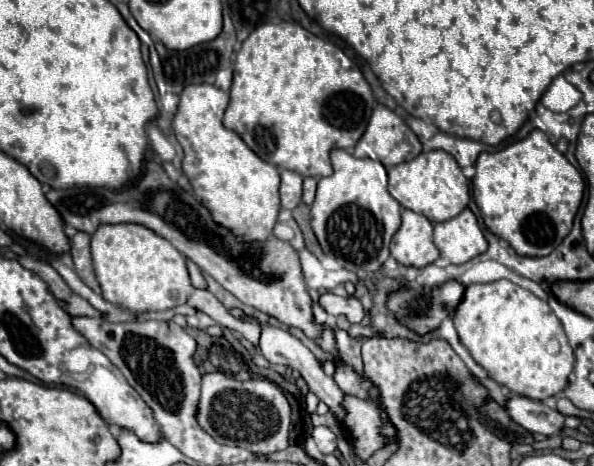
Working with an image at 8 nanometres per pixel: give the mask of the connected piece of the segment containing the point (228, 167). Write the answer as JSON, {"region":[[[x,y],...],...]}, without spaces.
{"region":[[[193,84],[181,92],[173,132],[185,152],[183,172],[191,180],[197,200],[209,206],[215,222],[229,226],[233,234],[245,234],[245,238],[267,238],[281,208],[277,194],[279,170],[263,162],[237,132],[223,126],[221,120],[227,104],[229,94],[213,84]]]}

